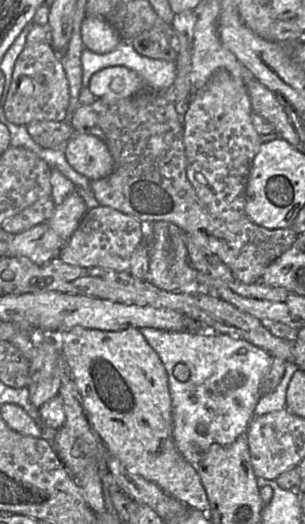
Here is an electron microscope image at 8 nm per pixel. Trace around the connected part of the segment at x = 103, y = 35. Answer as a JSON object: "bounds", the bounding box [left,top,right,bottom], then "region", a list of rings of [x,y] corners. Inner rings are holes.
{"bounds":[81,16,122,54],"region":[[[86,16],[81,24],[81,39],[84,48],[97,54],[104,54],[115,49],[122,39],[106,21]]]}

